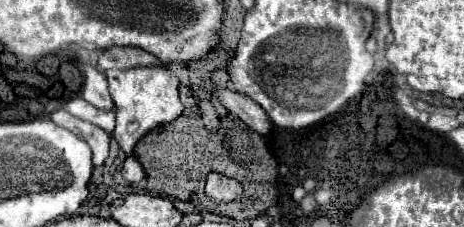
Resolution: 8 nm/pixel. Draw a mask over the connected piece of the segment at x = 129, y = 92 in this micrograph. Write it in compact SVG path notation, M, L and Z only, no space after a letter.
M167 65L159 67L135 67L135 69L109 69L107 73L109 93L115 103L117 125L113 131L115 141L125 151L125 155L133 155L135 143L157 125L165 125L175 121L181 115L181 101L179 101L179 77L167 69Z

